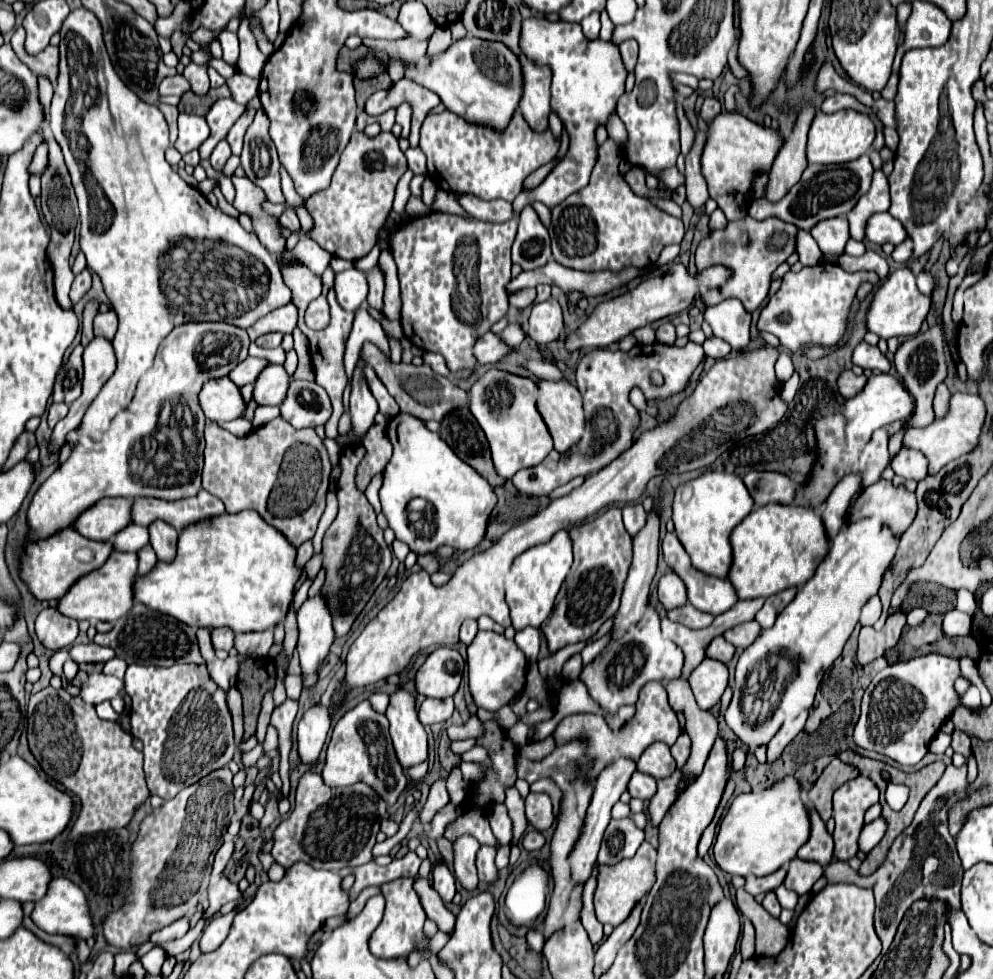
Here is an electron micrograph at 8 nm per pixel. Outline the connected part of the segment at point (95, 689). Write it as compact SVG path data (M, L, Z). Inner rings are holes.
M90 674L82 686L80 698L88 704L100 704L104 700L112 700L124 692L124 680L106 674Z

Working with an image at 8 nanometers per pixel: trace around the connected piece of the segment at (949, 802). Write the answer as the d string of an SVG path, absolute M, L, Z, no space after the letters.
M946 766L944 776L940 778L940 782L926 794L926 798L922 800L914 822L906 828L904 834L900 834L890 852L888 852L888 860L884 862L884 866L880 866L878 872L874 872L872 876L858 876L858 872L854 872L846 862L832 862L826 870L824 870L824 878L828 884L840 884L840 882L852 882L860 888L872 888L874 890L874 898L876 898L876 934L882 940L882 954L888 952L896 928L904 916L904 912L910 908L910 904L914 900L918 900L920 896L926 894L926 890L934 888L934 898L948 898L950 906L954 910L958 910L960 904L960 888L962 888L962 876L964 876L964 868L960 862L960 856L956 852L956 840L952 836L948 836L948 810L964 800L968 796L968 776L966 776L966 766Z

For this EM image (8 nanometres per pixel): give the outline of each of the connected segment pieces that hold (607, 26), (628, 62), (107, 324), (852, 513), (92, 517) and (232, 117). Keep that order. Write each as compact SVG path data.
M603 10L600 13L600 21L601 21L601 29L599 32L599 38L604 41L610 41L614 29L614 24L610 20L606 10Z
M626 40L620 44L620 54L624 60L624 66L628 72L634 72L636 60L638 60L638 42L636 40Z
M108 310L108 312L98 314L98 316L94 318L94 334L114 338L116 328L118 328L118 316L116 316L114 310Z
M880 480L860 494L856 504L848 510L848 522L876 518L900 536L914 522L916 512L916 492L910 492L904 486L894 486L890 480Z
M104 498L98 500L72 528L90 540L110 540L116 532L132 524L132 498Z
M220 98L214 102L214 106L210 108L210 112L206 114L206 122L210 126L210 136L204 140L204 144L198 148L200 156L206 160L210 158L210 152L214 150L214 146L226 138L228 130L232 128L232 124L240 118L240 114L246 110L246 106L236 104L230 98Z

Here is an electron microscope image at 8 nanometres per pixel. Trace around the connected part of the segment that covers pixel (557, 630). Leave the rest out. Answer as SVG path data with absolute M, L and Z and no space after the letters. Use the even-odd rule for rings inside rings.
M610 508L596 520L572 528L570 534L574 540L574 564L556 596L554 616L540 626L552 652L566 644L588 640L610 616L618 612L624 582L632 566L632 536L624 530L620 508Z

